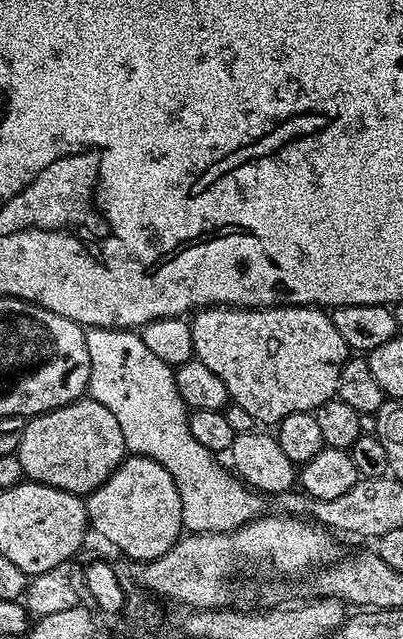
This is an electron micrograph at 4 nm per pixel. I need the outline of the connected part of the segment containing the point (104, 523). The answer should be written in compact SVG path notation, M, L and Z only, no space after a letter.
M131 454L123 459L116 470L99 485L91 495L85 496L86 517L89 526L102 539L107 539L118 551L123 551L130 561L149 561L168 553L172 545L184 534L180 493L172 481L172 475L164 465L143 455Z

